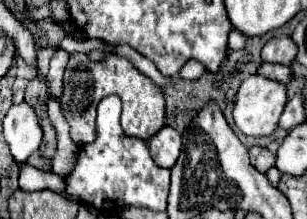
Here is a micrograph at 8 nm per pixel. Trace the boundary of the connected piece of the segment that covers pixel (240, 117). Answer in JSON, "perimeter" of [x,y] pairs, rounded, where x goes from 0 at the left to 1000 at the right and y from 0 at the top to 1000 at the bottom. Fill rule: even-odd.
{"perimeter":[[[824,338],[785,384],[772,420],[759,539],[785,603],[876,621],[902,584],[928,475],[928,384]]]}

